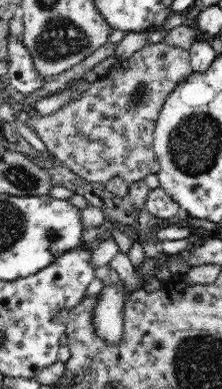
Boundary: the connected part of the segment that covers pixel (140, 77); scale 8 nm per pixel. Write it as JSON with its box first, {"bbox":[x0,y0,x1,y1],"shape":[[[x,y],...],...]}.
{"bbox":[29,42,193,186],"shape":[[[163,42],[150,43],[144,46],[141,50],[135,52],[131,57],[126,59],[125,63],[113,67],[111,74],[106,74],[104,77],[97,79],[95,81],[88,83],[88,88],[81,93],[81,97],[71,101],[69,105],[63,105],[59,111],[55,111],[52,114],[41,116],[37,114],[36,116],[29,118],[29,123],[32,129],[41,138],[41,141],[45,143],[48,153],[55,156],[57,160],[67,166],[73,173],[81,176],[83,179],[89,181],[92,185],[96,186],[98,183],[105,185],[106,181],[112,177],[121,177],[128,184],[135,183],[135,181],[143,180],[151,173],[149,165],[153,163],[156,159],[156,153],[153,151],[153,137],[154,129],[156,126],[156,121],[158,120],[159,113],[167,101],[169,95],[173,93],[174,89],[181,83],[185,81],[193,73],[193,68],[191,67],[191,58],[189,50],[178,48],[177,46],[171,46]]]}

